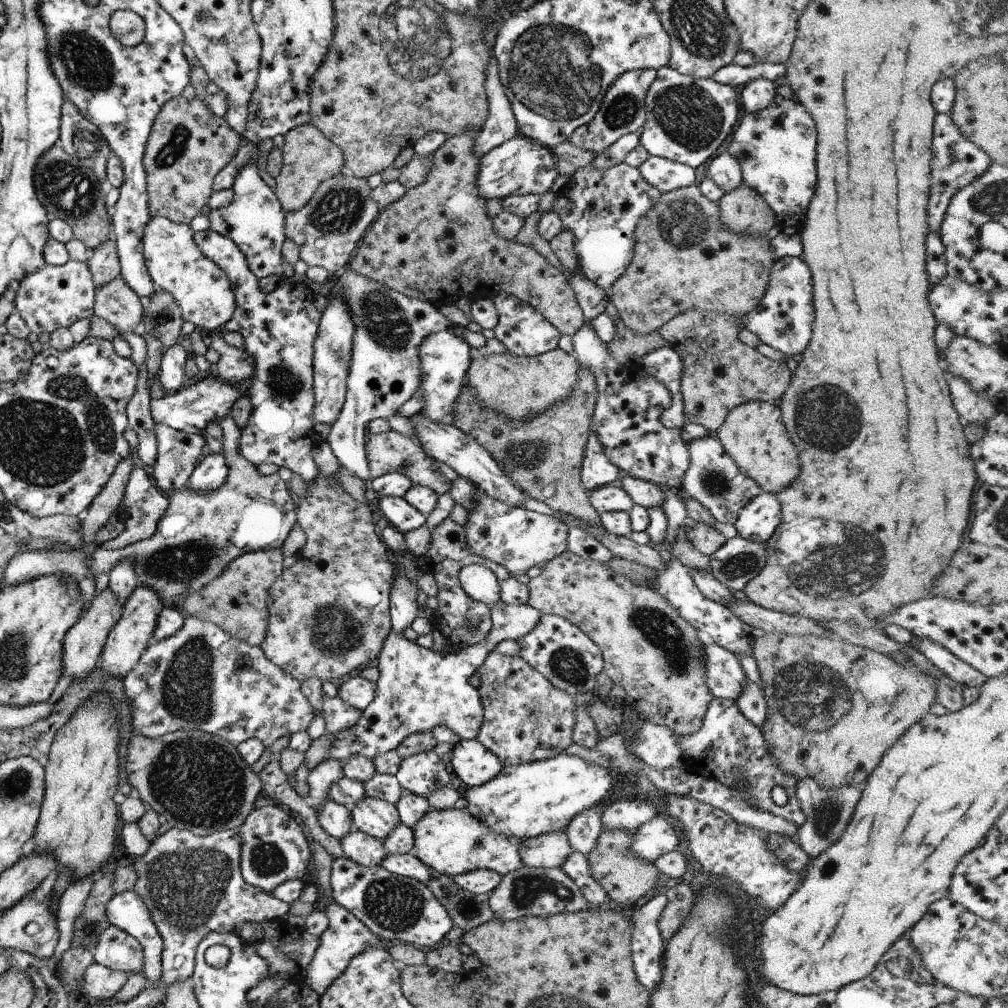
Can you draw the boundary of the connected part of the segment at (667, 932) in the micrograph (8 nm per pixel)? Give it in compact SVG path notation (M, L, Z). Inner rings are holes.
M679 882L665 892L666 905L657 920L659 934L665 942L673 936L673 933L677 932L677 928L687 918L691 906L693 906L693 894L694 892L689 889L689 886Z

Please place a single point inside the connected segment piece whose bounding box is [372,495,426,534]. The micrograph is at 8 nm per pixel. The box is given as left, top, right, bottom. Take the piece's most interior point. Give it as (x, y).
(398, 513)

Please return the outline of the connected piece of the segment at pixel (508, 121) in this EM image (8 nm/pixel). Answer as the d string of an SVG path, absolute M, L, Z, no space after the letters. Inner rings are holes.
M493 55L489 56L489 64L485 70L485 96L487 96L487 116L473 140L473 154L477 158L481 158L493 147L499 146L517 134L511 105L499 82L497 62Z

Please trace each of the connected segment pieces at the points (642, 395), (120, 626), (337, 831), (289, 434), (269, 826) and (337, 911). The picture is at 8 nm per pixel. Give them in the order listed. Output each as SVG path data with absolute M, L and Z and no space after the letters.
M580 271L567 275L574 300L577 300L584 316L581 328L572 334L571 354L580 366L593 374L597 390L589 430L595 432L607 460L623 475L627 474L663 488L679 491L681 478L689 468L689 454L686 443L679 438L679 429L665 428L659 422L661 412L671 404L669 390L651 376L647 376L639 366L634 364L631 367L624 367L609 356L605 341L597 338L593 328L587 324L593 317L603 313L609 301L608 294L605 294L597 284L589 282Z
M140 583L133 588L133 592L123 602L123 610L119 620L111 627L106 636L99 658L103 674L115 676L115 678L123 678L136 666L141 653L152 642L155 620L157 620L162 608L161 598L151 588L147 588L147 586L143 586Z
M329 798L317 808L316 817L319 826L337 840L353 829L350 811Z
M209 228L194 232L192 237L203 256L223 270L233 288L235 310L221 328L241 334L241 347L253 360L253 374L247 388L251 414L247 426L240 428L239 454L255 467L261 462L271 462L288 468L303 482L311 482L317 476L311 460L313 447L307 433L315 423L312 344L321 318L313 304L313 293L304 282L281 279L271 292L265 294L259 290L257 278L247 268L246 256L232 240Z
M267 805L258 809L245 818L245 822L238 828L240 838L240 863L239 868L243 880L259 890L270 893L285 881L303 879L305 874L311 870L311 846L307 835L299 824L294 820L294 816L282 807L277 805Z
M333 901L326 902L322 910L327 916L328 925L323 934L320 934L319 946L317 946L317 950L315 950L315 954L313 954L313 958L311 958L309 966L305 968L305 974L303 975L305 983L311 988L311 992L315 992L319 997L327 990L327 986L330 986L331 982L345 970L348 961L355 954L363 952L369 946L387 950L389 945L383 942L376 934L369 932L369 929L365 928L353 914L347 912L345 908L335 904Z

